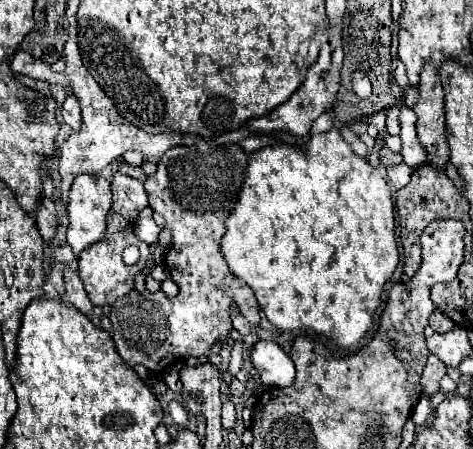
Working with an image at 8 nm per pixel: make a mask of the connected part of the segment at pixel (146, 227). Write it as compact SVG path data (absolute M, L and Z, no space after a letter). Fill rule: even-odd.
M138 218L136 224L134 224L134 234L144 240L146 244L156 244L158 242L158 234L160 234L160 228L158 224L154 222L154 218Z

